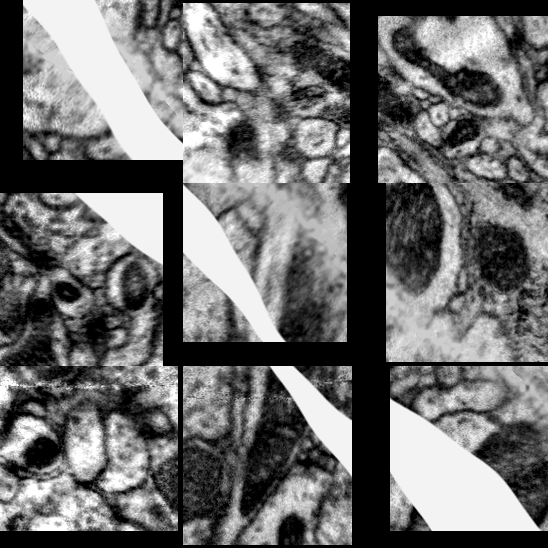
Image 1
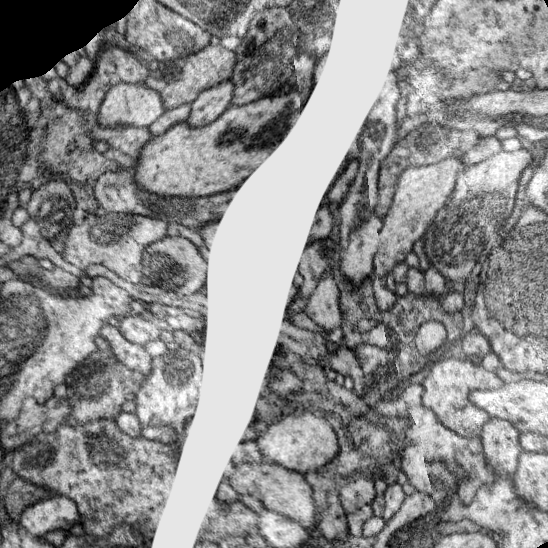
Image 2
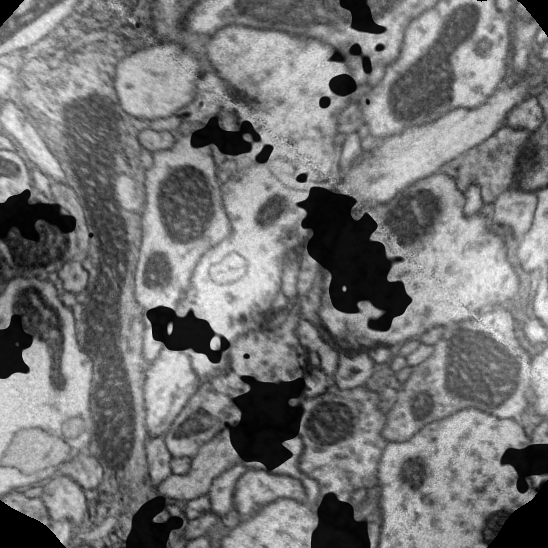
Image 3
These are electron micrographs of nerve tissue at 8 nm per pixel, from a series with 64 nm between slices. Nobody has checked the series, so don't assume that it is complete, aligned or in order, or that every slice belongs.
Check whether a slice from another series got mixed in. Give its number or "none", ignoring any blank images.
2

